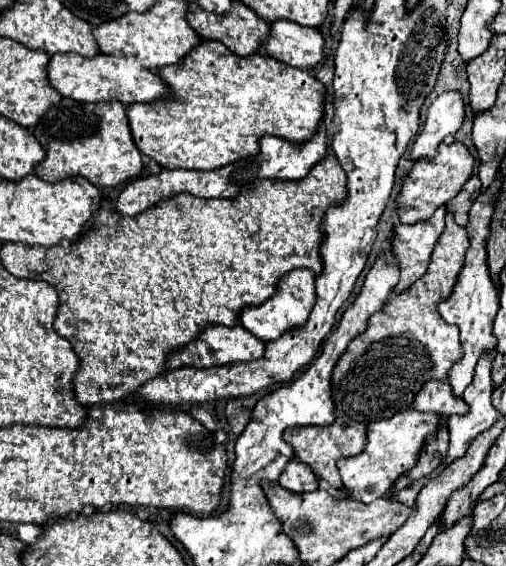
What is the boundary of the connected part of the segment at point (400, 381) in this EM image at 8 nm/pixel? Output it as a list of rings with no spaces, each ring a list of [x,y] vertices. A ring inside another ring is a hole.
[[[448,212],[444,232],[434,246],[426,274],[402,294],[390,294],[382,310],[370,316],[366,330],[348,344],[336,362],[330,386],[338,412],[364,424],[392,418],[396,412],[412,406],[414,394],[424,380],[446,380],[448,368],[460,360],[460,338],[458,328],[448,326],[440,318],[436,304],[450,296],[452,280],[456,280],[464,264],[466,250],[466,230]]]

